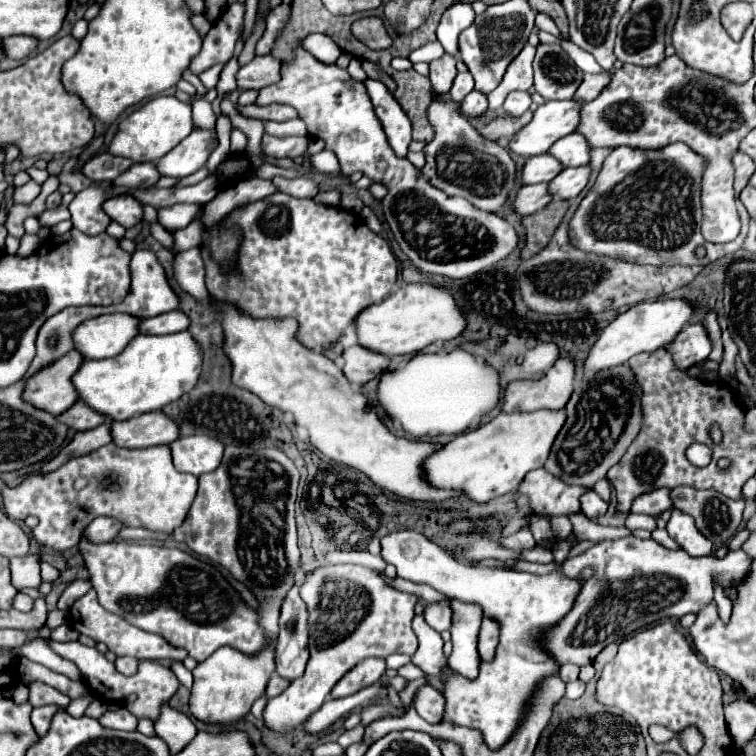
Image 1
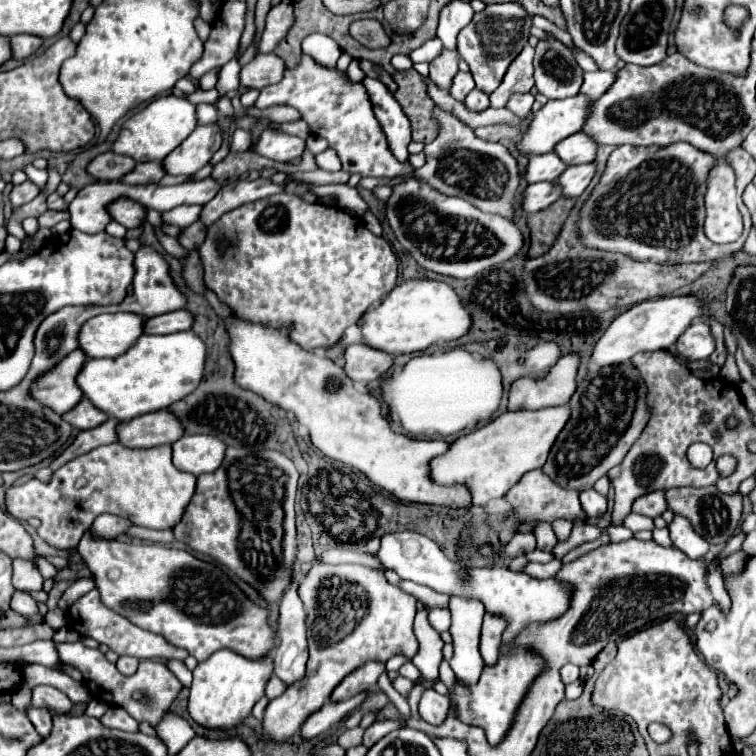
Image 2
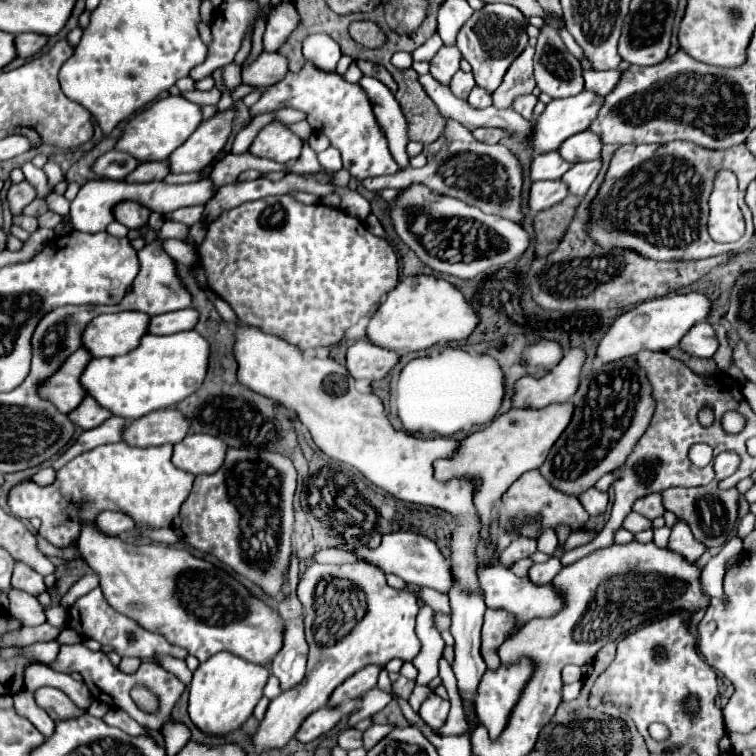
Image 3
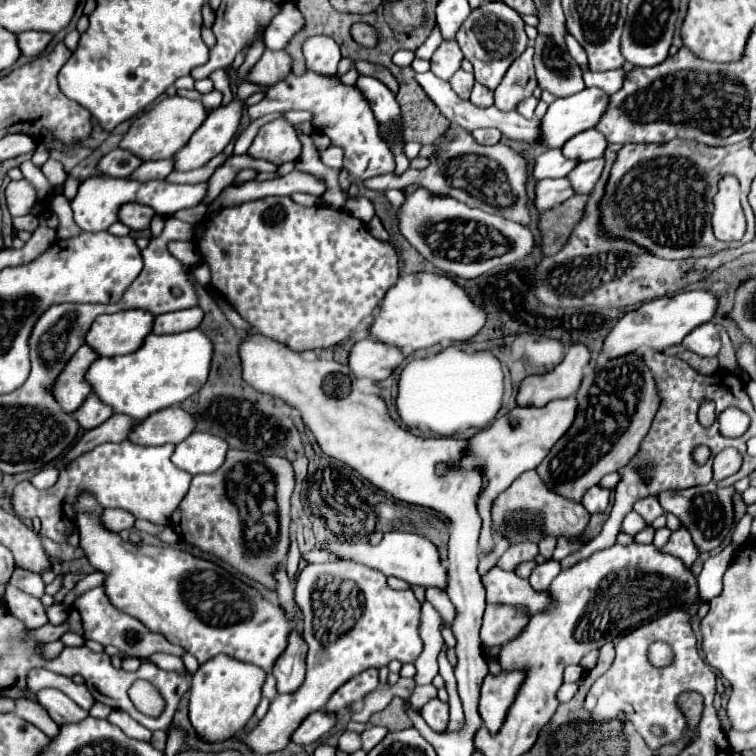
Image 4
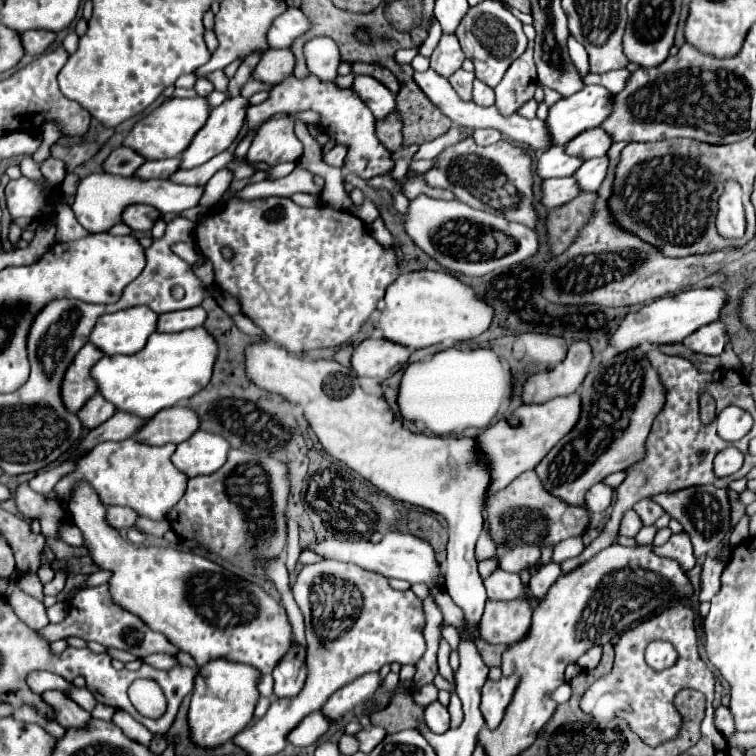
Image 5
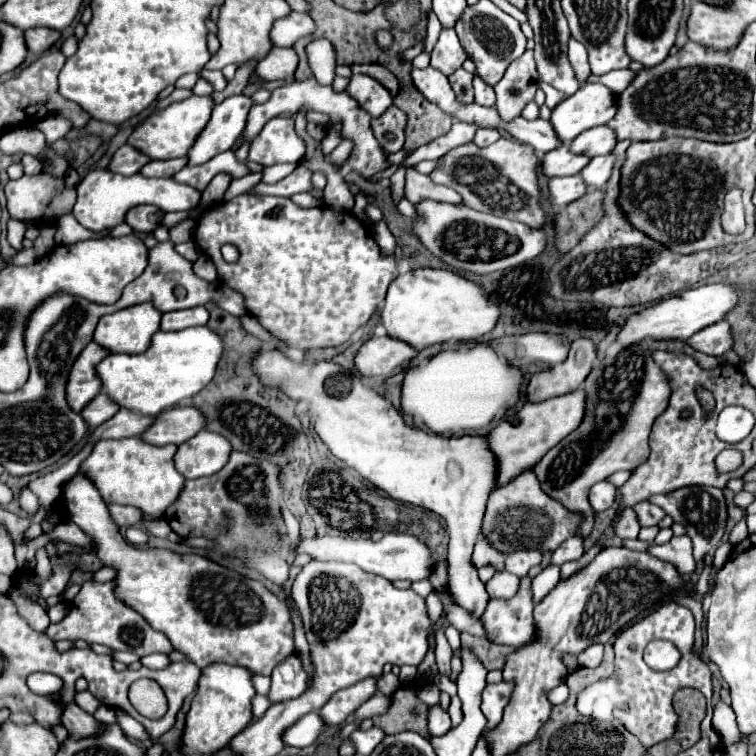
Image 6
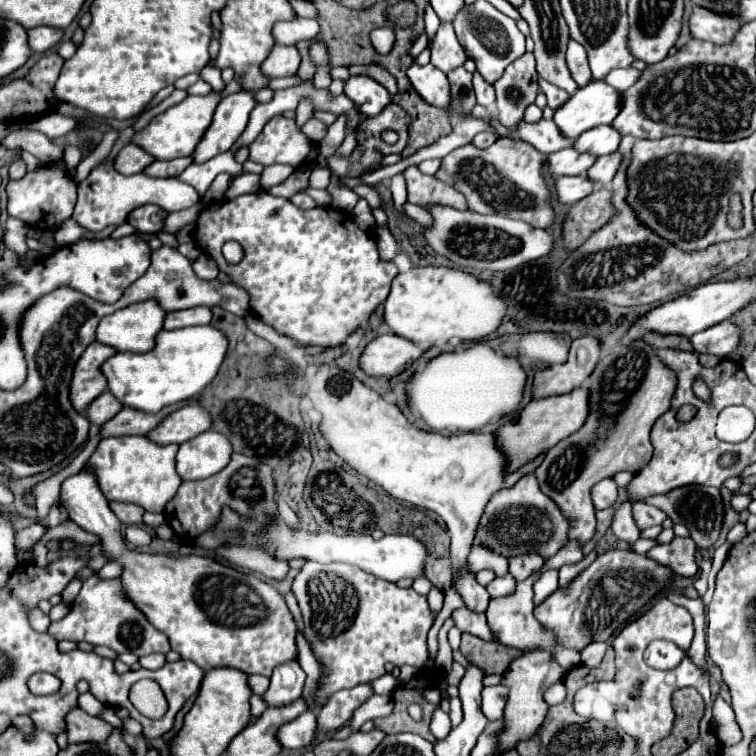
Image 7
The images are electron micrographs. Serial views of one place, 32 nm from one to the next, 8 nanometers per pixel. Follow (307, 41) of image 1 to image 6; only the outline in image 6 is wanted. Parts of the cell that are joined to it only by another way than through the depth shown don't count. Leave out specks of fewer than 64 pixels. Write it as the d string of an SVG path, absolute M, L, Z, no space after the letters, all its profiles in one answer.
M320 38L320 40L312 40L306 48L308 52L308 60L310 66L314 70L314 78L318 84L328 86L334 80L334 68L336 68L336 60L334 60L334 48L328 40Z

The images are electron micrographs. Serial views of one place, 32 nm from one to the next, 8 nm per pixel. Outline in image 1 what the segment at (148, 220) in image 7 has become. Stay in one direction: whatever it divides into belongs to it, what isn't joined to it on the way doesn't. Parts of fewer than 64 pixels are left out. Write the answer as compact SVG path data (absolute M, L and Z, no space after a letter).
M114 196L110 200L104 202L104 212L116 220L118 224L122 224L124 228L132 228L142 220L142 204L138 200L134 200L132 196Z

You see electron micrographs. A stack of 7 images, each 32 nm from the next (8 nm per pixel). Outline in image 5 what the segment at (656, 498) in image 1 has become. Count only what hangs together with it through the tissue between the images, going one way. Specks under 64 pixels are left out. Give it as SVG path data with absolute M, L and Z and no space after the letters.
M650 498L640 500L640 502L634 506L634 510L636 510L636 514L640 516L640 520L642 520L644 526L652 526L652 524L664 514L664 510L662 510L660 506L656 506L656 502L652 502Z

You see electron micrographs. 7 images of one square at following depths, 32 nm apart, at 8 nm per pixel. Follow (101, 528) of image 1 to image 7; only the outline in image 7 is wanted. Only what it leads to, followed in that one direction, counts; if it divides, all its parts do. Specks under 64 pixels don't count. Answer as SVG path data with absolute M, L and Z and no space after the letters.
M112 502L110 508L116 512L116 516L122 520L122 524L142 524L144 508L138 508L138 504L120 504L120 502Z

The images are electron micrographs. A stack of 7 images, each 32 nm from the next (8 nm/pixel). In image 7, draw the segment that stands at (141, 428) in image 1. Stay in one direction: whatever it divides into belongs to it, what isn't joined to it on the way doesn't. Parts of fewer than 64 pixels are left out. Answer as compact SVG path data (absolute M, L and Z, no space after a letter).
M192 404L166 416L164 422L148 434L148 438L156 444L182 444L210 430L210 426L212 416L208 416L208 412L200 408L200 404Z

